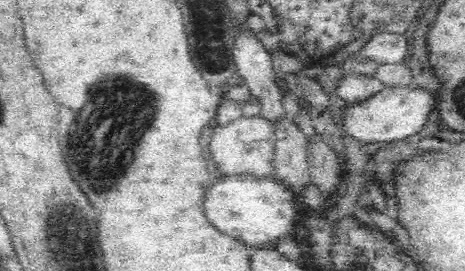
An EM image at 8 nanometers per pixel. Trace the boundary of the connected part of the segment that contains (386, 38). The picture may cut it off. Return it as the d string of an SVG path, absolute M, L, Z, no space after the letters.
M376 33L359 55L368 56L378 64L402 63L406 59L408 39L402 33Z

